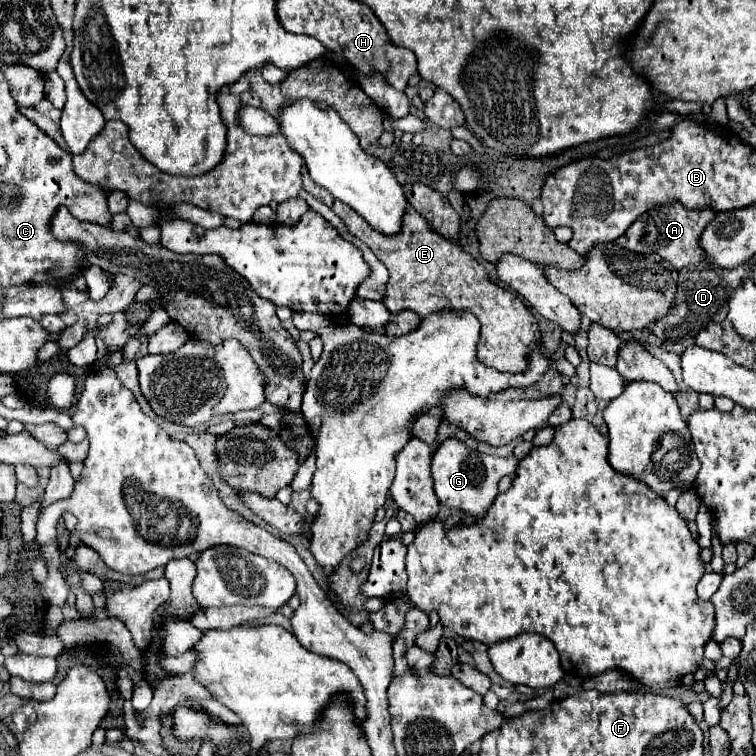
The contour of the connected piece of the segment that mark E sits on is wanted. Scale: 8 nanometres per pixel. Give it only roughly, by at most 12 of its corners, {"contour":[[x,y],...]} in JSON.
{"contour":[[323,199],[389,269],[383,305],[427,317],[475,313],[477,359],[527,371],[541,331],[415,211],[387,237]]}

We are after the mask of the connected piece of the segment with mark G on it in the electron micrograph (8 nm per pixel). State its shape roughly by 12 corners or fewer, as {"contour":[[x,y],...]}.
{"contour":[[447,439],[433,453],[441,505],[487,515],[517,458]]}

